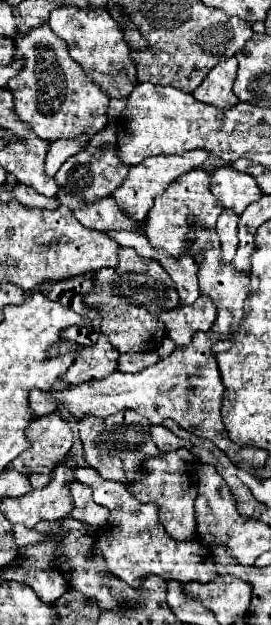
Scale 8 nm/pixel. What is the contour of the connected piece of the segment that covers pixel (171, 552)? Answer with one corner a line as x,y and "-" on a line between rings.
76,468
74,476
78,482
86,484
94,492
94,502
108,508
110,516
104,528
98,530
96,540
102,550
102,556
108,564
108,570
122,578
128,586
140,588
140,582
148,576
160,576
164,580
176,582
208,582
216,576
216,568
212,558
208,556
206,548
196,540
178,542
172,540
162,522
158,522
158,508
156,504
142,504
138,502
124,484
116,484
110,480
100,480
92,468

